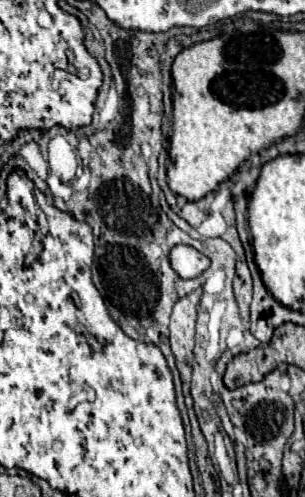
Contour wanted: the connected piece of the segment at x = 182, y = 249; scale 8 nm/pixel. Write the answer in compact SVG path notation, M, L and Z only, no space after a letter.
M175 246L171 250L171 266L183 280L197 278L209 268L209 264L209 258L191 246Z

